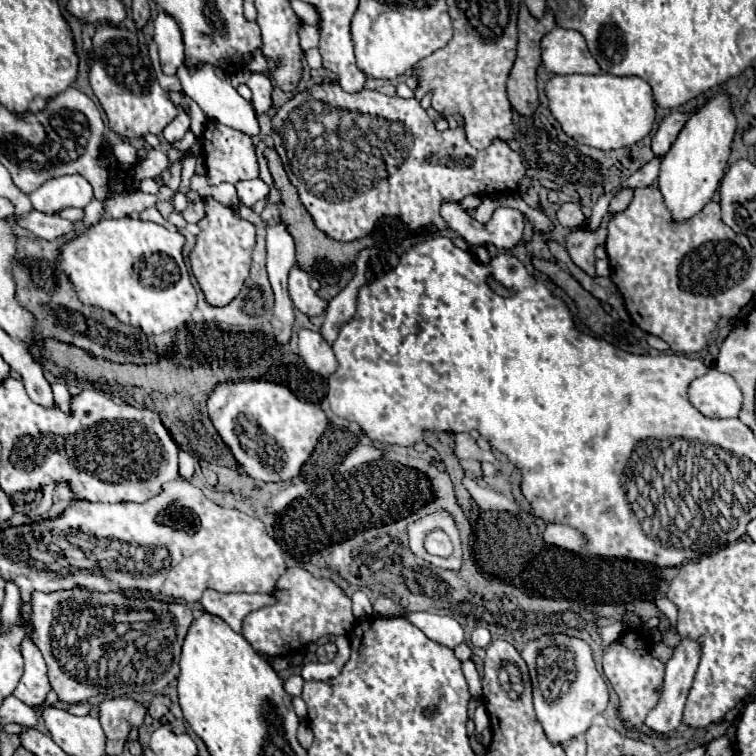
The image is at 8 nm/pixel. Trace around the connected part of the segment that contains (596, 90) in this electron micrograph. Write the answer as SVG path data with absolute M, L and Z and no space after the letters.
M553 76L545 94L551 114L557 118L565 134L599 150L617 150L641 142L655 124L655 98L651 86L637 76Z

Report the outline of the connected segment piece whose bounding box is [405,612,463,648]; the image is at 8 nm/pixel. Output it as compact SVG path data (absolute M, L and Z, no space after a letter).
M407 612L405 618L423 630L435 642L455 648L463 642L463 628L453 616L437 616L427 612Z

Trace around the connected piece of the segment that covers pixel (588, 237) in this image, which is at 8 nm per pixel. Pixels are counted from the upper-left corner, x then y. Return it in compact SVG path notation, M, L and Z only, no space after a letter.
M609 214L603 218L601 228L597 232L579 232L579 230L575 230L575 232L571 232L567 236L567 252L571 254L573 262L583 272L587 272L591 278L597 276L595 274L595 254L593 254L593 250L595 250L597 244L605 242L607 220L609 220Z

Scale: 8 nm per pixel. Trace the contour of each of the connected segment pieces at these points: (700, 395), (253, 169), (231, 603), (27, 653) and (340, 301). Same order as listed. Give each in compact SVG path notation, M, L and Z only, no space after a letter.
M711 368L705 376L695 378L691 382L689 400L707 418L735 418L735 416L739 416L739 410L743 404L743 394L741 394L737 382L729 374L723 374L715 368Z
M209 122L205 130L207 144L203 152L209 184L239 182L259 176L253 142L247 134L221 126L219 122Z
M207 588L201 596L201 606L205 612L223 618L235 632L241 632L243 618L249 612L267 604L273 604L269 594L221 594Z
M25 638L25 642L21 644L21 652L25 658L25 672L23 672L23 678L13 694L19 700L23 700L27 706L37 706L49 694L47 666L45 666L41 652L29 638Z
M371 247L363 249L357 256L355 261L356 272L353 280L347 284L345 290L341 290L327 308L325 314L325 322L321 326L321 336L325 338L325 342L333 344L337 338L337 330L341 326L341 322L347 322L353 314L355 314L355 300L357 300L357 290L365 284L365 273L368 269L368 261L371 255L377 253L377 248Z

